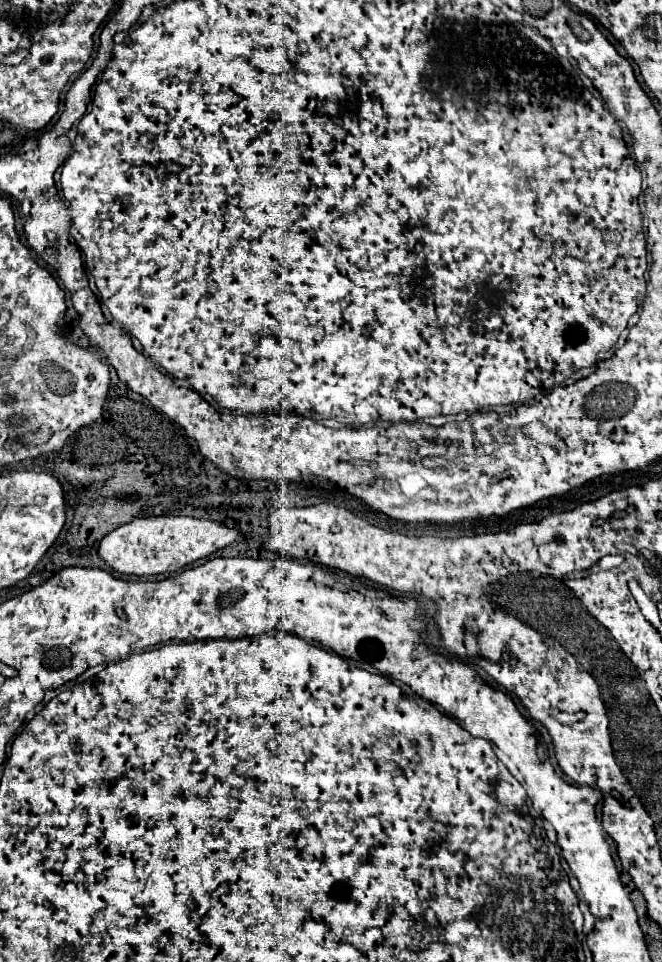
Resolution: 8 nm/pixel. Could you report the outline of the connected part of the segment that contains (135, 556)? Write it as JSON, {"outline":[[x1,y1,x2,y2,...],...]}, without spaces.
{"outline":[[140,517,110,531,98,547,98,555,118,573,124,575,162,575,184,569,186,565,206,559,212,553,240,539,236,529,228,529,208,519,192,517]]}

